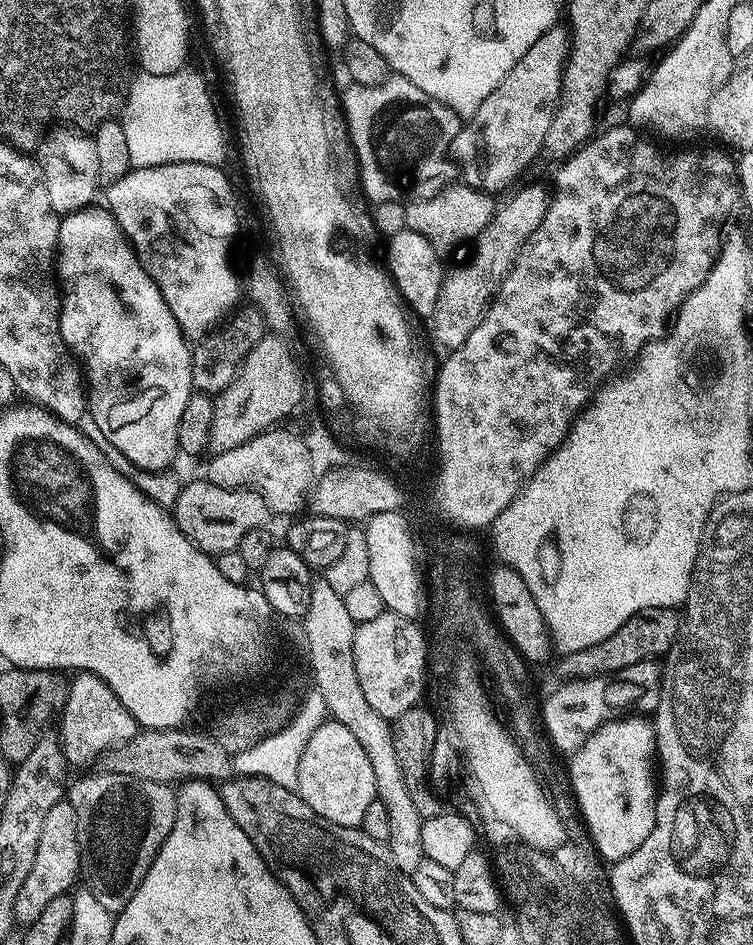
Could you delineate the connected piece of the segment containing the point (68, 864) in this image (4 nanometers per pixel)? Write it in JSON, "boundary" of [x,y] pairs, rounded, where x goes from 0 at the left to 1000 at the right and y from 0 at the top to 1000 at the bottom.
{"boundary":[[[89,849],[68,854],[66,861],[56,875],[56,887],[50,887],[50,904],[45,904],[45,916],[40,925],[35,925],[35,933],[29,933],[29,942],[24,942],[24,950],[19,950],[20,977],[27,980],[44,978],[56,967],[56,963],[72,950],[94,945],[106,927],[106,896],[104,895],[104,866],[98,866],[98,853]]]}

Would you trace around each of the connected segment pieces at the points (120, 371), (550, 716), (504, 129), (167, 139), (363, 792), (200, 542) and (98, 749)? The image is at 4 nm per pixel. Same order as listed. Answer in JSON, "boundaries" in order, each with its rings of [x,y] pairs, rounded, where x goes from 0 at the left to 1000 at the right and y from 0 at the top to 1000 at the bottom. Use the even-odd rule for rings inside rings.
{"boundaries":[[[[118,218],[104,221],[102,224],[89,225],[80,235],[80,247],[74,257],[77,270],[72,284],[77,289],[77,299],[84,309],[80,319],[82,358],[90,371],[109,386],[109,394],[114,399],[114,432],[120,437],[120,444],[122,440],[124,447],[127,448],[129,455],[143,465],[142,473],[145,475],[155,474],[177,491],[177,496],[215,501],[227,492],[223,490],[236,483],[236,447],[242,447],[242,434],[247,434],[247,425],[258,414],[255,410],[255,368],[250,357],[236,345],[231,332],[226,332],[226,324],[220,324],[220,315],[215,315],[215,305],[207,302],[202,291],[186,280],[181,267],[170,257],[169,250],[161,243],[154,232],[150,231],[147,223],[138,218],[127,219]]],[[[862,697],[811,714],[773,715],[770,719],[750,719],[746,723],[728,738],[721,738],[720,761],[734,792],[760,798],[781,784],[785,775],[793,775],[807,762],[817,762],[841,751],[850,756],[870,754],[876,742],[879,707],[870,697]]],[[[740,28],[725,32],[725,36],[720,36],[720,40],[714,40],[714,44],[709,44],[709,49],[704,49],[704,53],[693,57],[693,61],[688,61],[683,74],[677,74],[677,78],[672,78],[672,83],[661,87],[656,99],[651,99],[651,104],[645,104],[645,108],[635,112],[629,122],[620,124],[611,141],[603,146],[598,162],[599,172],[604,177],[607,174],[616,185],[612,186],[615,194],[649,205],[660,205],[659,203],[667,202],[668,199],[679,200],[687,194],[684,190],[705,176],[707,168],[714,163],[718,164],[725,150],[725,138],[730,138],[733,121],[744,104],[746,78],[749,67],[754,63],[756,50],[757,34],[753,29]]],[[[240,74],[219,80],[187,79],[187,85],[170,90],[170,105],[165,107],[162,130],[167,140],[169,158],[173,159],[175,178],[203,178],[216,174],[263,171],[264,174],[296,175],[297,135],[287,124],[276,89],[260,76]]],[[[436,760],[416,772],[396,806],[392,837],[426,868],[461,876],[478,876],[491,849],[501,847],[497,814],[491,811],[491,802],[486,802],[486,794],[481,794],[475,781],[470,781],[459,768]]],[[[266,506],[256,512],[246,511],[226,541],[234,547],[236,561],[242,561],[242,565],[247,565],[247,569],[258,578],[263,578],[263,582],[283,590],[297,584],[315,583],[321,574],[321,565],[329,565],[332,561],[356,559],[356,549],[363,549],[364,546],[344,521],[333,516],[284,514],[274,506]]],[[[106,709],[100,712],[96,725],[88,728],[82,741],[82,757],[78,759],[77,780],[85,792],[92,810],[112,808],[116,804],[126,805],[129,801],[178,781],[183,774],[179,760],[157,743],[151,730],[125,713]],[[85,753],[85,759],[84,758]]]]}

